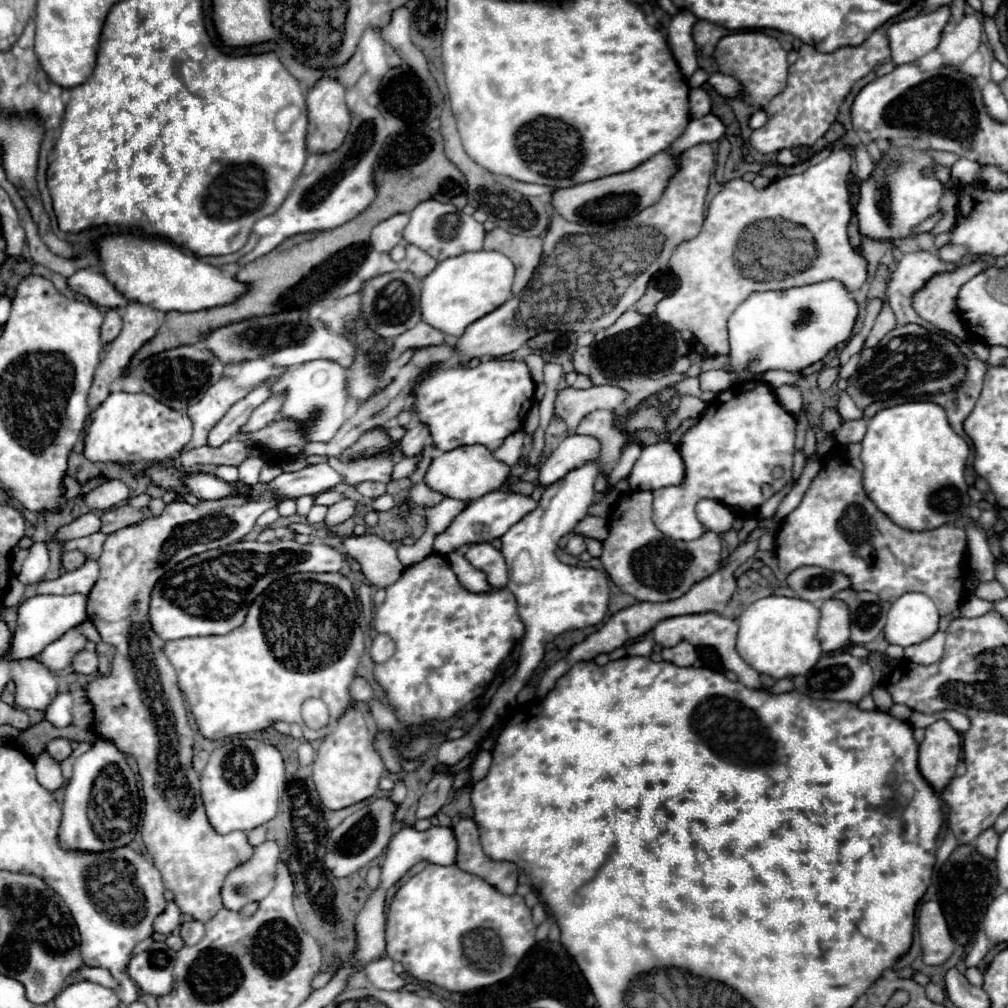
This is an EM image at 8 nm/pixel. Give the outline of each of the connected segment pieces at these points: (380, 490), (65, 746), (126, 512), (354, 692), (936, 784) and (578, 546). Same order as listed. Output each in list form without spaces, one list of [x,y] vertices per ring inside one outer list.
[[[362,482],[362,484],[356,486],[356,490],[366,498],[378,498],[386,492],[386,484],[382,484],[382,482]]]
[[[54,738],[54,740],[48,742],[46,750],[50,752],[52,758],[56,758],[58,762],[62,762],[66,756],[70,756],[72,744],[70,744],[70,740],[66,740],[66,738]]]
[[[122,504],[122,506],[116,506],[116,508],[110,508],[102,514],[102,526],[100,526],[100,532],[104,534],[112,534],[120,528],[126,528],[126,526],[132,526],[132,524],[138,524],[144,520],[144,514],[140,508],[134,508],[130,504]]]
[[[354,678],[352,686],[350,686],[350,696],[356,702],[368,702],[372,698],[372,688],[364,678]]]
[[[936,720],[926,728],[926,738],[918,750],[918,768],[938,794],[942,794],[956,774],[960,742],[960,734],[946,720]]]
[[[570,536],[568,544],[566,544],[566,550],[568,550],[572,556],[580,556],[580,554],[586,550],[586,540],[584,540],[584,536]]]

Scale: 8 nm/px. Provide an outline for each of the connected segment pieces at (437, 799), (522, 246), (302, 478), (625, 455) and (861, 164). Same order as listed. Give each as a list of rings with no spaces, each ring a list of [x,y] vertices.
[[[434,774],[434,778],[426,784],[424,794],[418,800],[416,818],[432,818],[440,812],[440,808],[448,802],[452,788],[452,776],[450,774]]]
[[[494,228],[486,232],[484,240],[484,250],[496,250],[508,256],[514,266],[516,266],[516,280],[512,286],[512,294],[518,294],[524,290],[528,280],[532,278],[534,268],[540,262],[540,252],[542,252],[542,238],[526,238],[526,236],[516,236],[510,232],[504,232],[502,228]]]
[[[316,464],[302,468],[298,472],[282,472],[278,478],[272,480],[280,492],[292,492],[292,496],[316,496],[326,492],[342,482],[342,476],[330,468],[330,464]]]
[[[634,444],[634,446],[626,446],[626,450],[622,452],[622,458],[620,462],[616,464],[616,468],[612,470],[612,482],[610,482],[610,488],[624,476],[628,476],[628,472],[632,470],[634,462],[638,460],[640,456],[640,450],[642,450],[642,444]]]
[[[856,148],[855,157],[858,158],[857,163],[857,178],[859,180],[867,180],[872,176],[874,171],[874,162],[871,156],[866,153],[866,150]]]

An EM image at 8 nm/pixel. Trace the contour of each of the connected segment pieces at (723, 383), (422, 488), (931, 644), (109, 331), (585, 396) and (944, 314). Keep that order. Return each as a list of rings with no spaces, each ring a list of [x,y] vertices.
[[[708,370],[698,376],[700,388],[702,390],[712,390],[712,392],[724,392],[732,386],[732,376],[724,370]]]
[[[420,482],[420,484],[414,484],[412,488],[410,488],[410,502],[414,502],[416,506],[436,506],[436,504],[440,504],[444,500],[444,496],[440,494],[440,492],[434,492],[434,490],[430,490],[424,482]]]
[[[936,632],[928,640],[904,648],[904,658],[916,664],[934,664],[944,654],[944,632]]]
[[[112,308],[108,310],[106,318],[104,318],[104,324],[102,324],[102,344],[108,346],[118,334],[120,334],[120,328],[122,328],[122,316],[120,316],[120,310],[118,308]]]
[[[592,386],[588,390],[564,388],[558,392],[554,402],[554,414],[562,418],[570,432],[576,430],[578,422],[594,410],[614,410],[626,400],[626,392],[616,386]]]
[[[974,260],[972,264],[954,266],[952,270],[944,270],[944,272],[934,274],[934,276],[924,284],[924,288],[920,288],[916,294],[912,294],[912,306],[914,306],[916,314],[918,314],[920,318],[924,318],[926,322],[930,322],[936,330],[940,330],[942,334],[946,334],[948,338],[964,340],[966,330],[964,330],[964,324],[960,324],[960,316],[956,316],[956,308],[952,308],[952,292],[956,292],[956,288],[960,288],[960,284],[968,282],[970,278],[974,278],[976,274],[980,274],[982,270],[986,270],[988,266],[990,266],[990,264],[988,264],[986,260]]]

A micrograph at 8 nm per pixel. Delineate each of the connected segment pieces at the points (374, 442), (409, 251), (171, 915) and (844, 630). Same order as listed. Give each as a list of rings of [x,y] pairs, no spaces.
[[[382,428],[376,430],[368,430],[364,432],[350,448],[346,448],[340,456],[344,460],[352,458],[352,456],[362,456],[362,454],[378,454],[378,452],[390,452],[394,448],[394,444],[390,442],[390,438],[386,436],[386,432],[382,432]]]
[[[408,244],[406,246],[406,262],[408,262],[408,270],[418,278],[422,280],[424,276],[428,276],[428,272],[432,272],[432,268],[436,268],[436,260],[432,256],[428,256],[424,250]]]
[[[168,902],[166,910],[160,916],[156,916],[156,920],[154,920],[154,932],[172,934],[180,926],[180,914],[182,912],[176,908],[176,904]]]
[[[824,600],[820,606],[822,618],[818,626],[818,640],[824,652],[840,650],[850,642],[850,616],[842,600]]]

